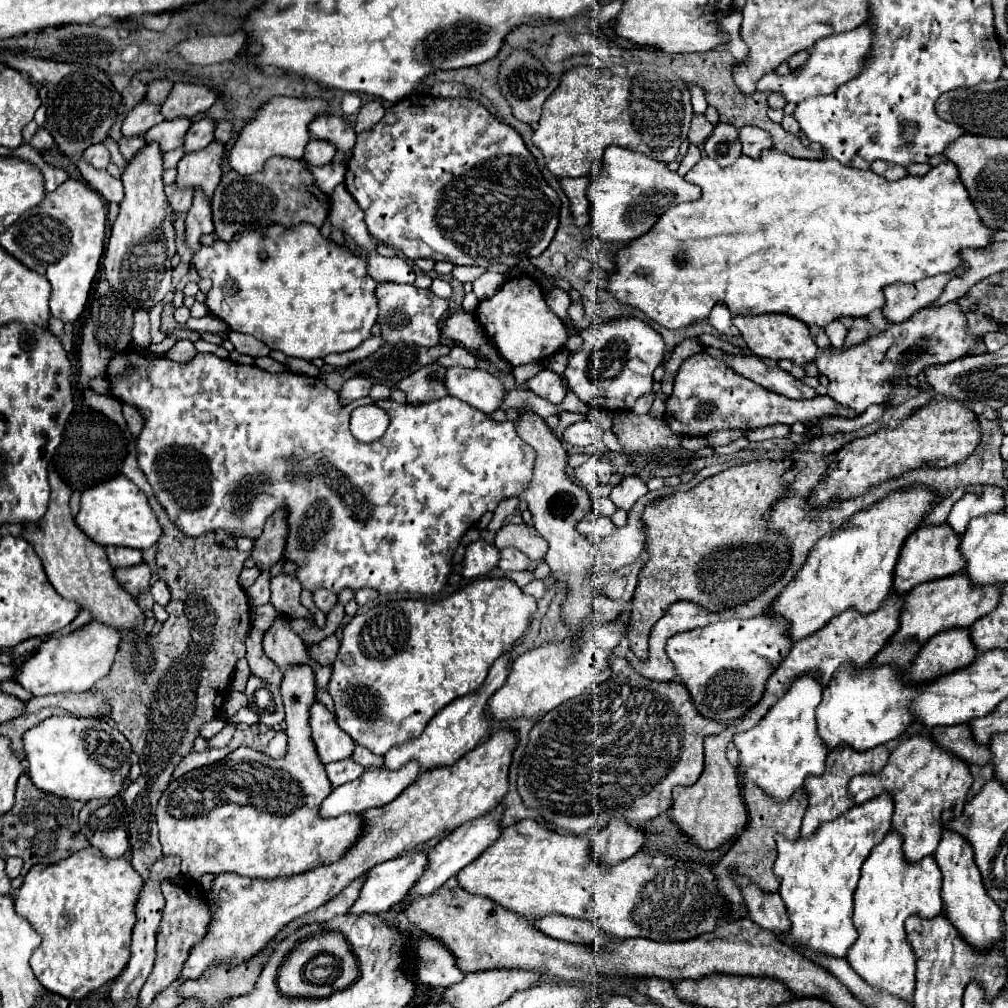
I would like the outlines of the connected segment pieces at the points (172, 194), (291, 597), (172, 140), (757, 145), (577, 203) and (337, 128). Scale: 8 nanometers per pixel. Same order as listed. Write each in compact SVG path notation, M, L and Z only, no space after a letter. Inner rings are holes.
M170 184L170 186L166 186L166 196L168 196L168 202L174 212L186 212L192 204L194 190L192 188L176 188L174 184Z
M278 574L272 578L272 606L286 618L310 616L310 612L300 604L302 584L294 574Z
M180 116L180 120L164 120L146 132L146 142L158 142L162 152L174 150L184 144L184 132L188 132L192 120Z
M744 126L744 128L740 128L740 140L742 140L742 144L744 144L744 154L748 154L748 156L752 156L752 158L760 156L760 152L764 150L764 144L766 144L766 142L768 142L768 148L772 148L772 146L770 146L770 136L768 136L764 130L754 128L754 126Z
M582 176L582 178L562 178L560 186L566 192L566 196L570 198L570 210L572 216L580 216L586 214L590 204L588 204L588 184L590 184L590 176Z
M336 114L318 116L318 120L310 122L308 130L310 130L310 138L328 140L338 150L344 150L348 154L352 152L354 142L356 142L356 132L350 126L350 122L346 122L342 116L336 116Z

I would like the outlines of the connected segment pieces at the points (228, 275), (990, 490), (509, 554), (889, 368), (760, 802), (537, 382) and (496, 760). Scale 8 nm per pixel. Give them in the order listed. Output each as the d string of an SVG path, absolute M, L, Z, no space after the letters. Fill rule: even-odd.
M276 224L276 228L268 230L266 238L262 238L260 232L240 232L240 236L228 244L216 238L214 244L200 246L194 252L192 264L198 276L212 280L212 290L206 296L210 312L224 320L230 330L252 334L270 350L280 350L286 356L302 360L314 360L332 352L354 350L372 336L372 326L378 318L378 284L368 274L366 260L350 248L324 238L312 224L298 224L296 228L280 228ZM260 250L268 252L266 260L258 256Z
M986 486L982 492L968 492L962 500L958 500L952 506L948 524L958 534L964 534L964 528L968 528L968 522L972 518L1002 510L1004 510L1004 490L998 486Z
M504 548L500 550L500 560L498 560L498 568L504 572L512 572L512 570L528 570L530 568L530 560L520 554L516 548Z
M956 302L944 306L928 306L912 314L902 324L892 324L886 332L870 338L864 344L848 350L822 350L816 358L818 372L828 376L828 396L844 408L862 414L872 404L882 404L892 392L892 380L904 376L918 376L926 366L946 364L968 354L978 344L978 338L966 332L966 314L958 310Z
M746 782L746 786L744 786L744 804L748 808L746 828L738 836L738 840L732 844L732 848L726 852L726 856L712 868L712 872L720 880L720 884L718 884L720 892L730 902L730 916L732 918L736 918L740 914L740 908L744 908L744 904L742 904L740 888L736 888L736 884L732 882L732 878L728 874L728 868L736 868L740 874L748 876L762 890L776 892L778 886L780 886L780 880L776 880L776 876L772 876L772 864L776 860L776 842L774 842L774 836L778 832L784 834L790 840L796 840L800 836L802 816L804 816L806 806L808 806L808 792L804 788L798 788L786 802L782 802L782 800L772 800L770 796L764 796L764 792L760 792L756 788L756 784Z
M544 368L534 378L526 380L526 388L530 392L534 392L536 396L550 400L552 404L560 404L562 398L566 396L566 386L560 380L562 380L562 376Z
M500 728L488 740L468 752L468 756L452 764L452 768L434 768L432 772L422 772L416 782L410 784L396 800L362 814L366 824L362 838L334 864L312 868L300 876L282 876L280 880L248 880L244 876L232 876L232 872L216 876L212 898L218 900L218 908L212 912L212 922L204 940L192 948L182 968L182 978L198 978L212 964L240 964L252 958L292 918L304 916L326 904L354 878L362 876L376 864L400 856L402 852L434 838L442 830L452 832L460 824L484 816L488 810L500 804L508 792L508 770L514 750L516 732Z

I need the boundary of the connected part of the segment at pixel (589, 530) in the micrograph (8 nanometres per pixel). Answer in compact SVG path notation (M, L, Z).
M590 512L576 524L576 530L586 538L600 538L610 536L616 530L616 526L610 522L610 518L604 518L598 512Z

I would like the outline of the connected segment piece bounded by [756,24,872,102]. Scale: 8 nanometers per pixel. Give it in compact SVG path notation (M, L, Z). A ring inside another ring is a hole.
M864 24L850 32L842 32L842 34L826 36L826 38L818 40L814 50L810 52L808 62L800 70L796 70L794 74L786 74L786 76L768 72L756 82L756 88L782 92L788 102L802 102L810 96L832 94L840 84L844 84L860 74L860 68L864 68L864 60L868 60L868 54L872 54L872 26Z

